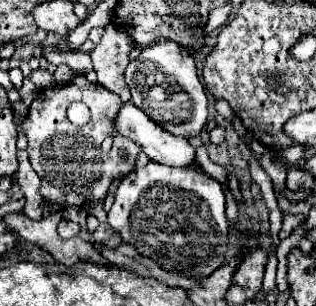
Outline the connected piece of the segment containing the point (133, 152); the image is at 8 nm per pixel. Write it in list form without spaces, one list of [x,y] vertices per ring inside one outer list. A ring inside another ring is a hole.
[[[76,75],[70,83],[48,87],[34,97],[22,129],[28,137],[26,151],[30,155],[30,163],[42,181],[40,193],[48,203],[62,203],[68,207],[84,205],[92,199],[102,201],[112,181],[122,179],[134,169],[134,161],[140,151],[134,141],[122,135],[114,135],[112,149],[108,153],[100,149],[102,141],[112,133],[110,119],[116,117],[120,105],[122,101],[118,95],[110,93],[100,83],[90,83],[84,75]],[[74,101],[86,103],[92,111],[92,119],[86,127],[76,127],[66,117],[66,109]],[[122,151],[126,151],[126,155],[120,155]]]

